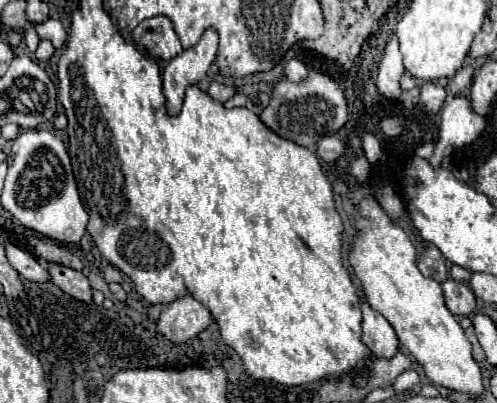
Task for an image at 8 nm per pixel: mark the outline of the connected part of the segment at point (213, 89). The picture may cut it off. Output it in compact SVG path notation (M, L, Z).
M210 83L208 95L210 95L214 101L224 103L224 101L228 101L228 99L234 95L234 87L226 87L226 85L220 85L220 83Z

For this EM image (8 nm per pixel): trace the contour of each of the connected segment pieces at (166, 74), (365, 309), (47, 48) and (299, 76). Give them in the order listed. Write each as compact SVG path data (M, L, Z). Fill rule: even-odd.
M206 29L198 45L182 51L178 57L168 61L162 71L162 91L166 97L168 115L178 115L182 109L184 91L188 85L196 85L202 81L216 59L218 49L218 33L214 29Z
M362 297L362 341L370 347L374 357L384 357L390 359L398 351L398 337L388 323L388 319L380 313L376 313L366 297Z
M40 39L38 47L36 47L36 59L40 59L40 61L48 61L52 55L54 55L54 47L52 47L52 43L46 41L46 39Z
M292 59L286 63L286 79L292 83L302 83L308 77L308 69L302 61Z

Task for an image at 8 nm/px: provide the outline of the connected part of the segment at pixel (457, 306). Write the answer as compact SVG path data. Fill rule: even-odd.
M446 279L446 283L442 283L442 291L444 291L446 307L452 315L462 317L462 315L470 315L474 311L476 297L474 297L472 289L466 283Z

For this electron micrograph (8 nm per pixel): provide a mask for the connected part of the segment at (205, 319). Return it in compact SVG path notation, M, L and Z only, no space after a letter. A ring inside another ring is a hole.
M192 295L176 299L170 305L164 305L158 317L158 331L172 343L186 343L204 331L212 321L210 311L198 303Z

